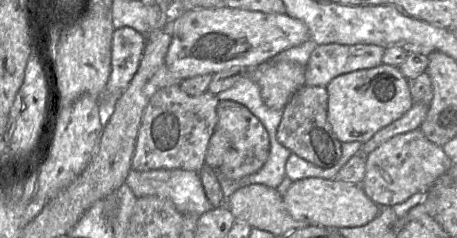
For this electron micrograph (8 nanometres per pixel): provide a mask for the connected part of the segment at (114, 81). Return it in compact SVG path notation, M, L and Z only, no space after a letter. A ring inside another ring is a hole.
M131 27L115 29L111 44L111 72L105 94L122 94L138 70L145 37Z

